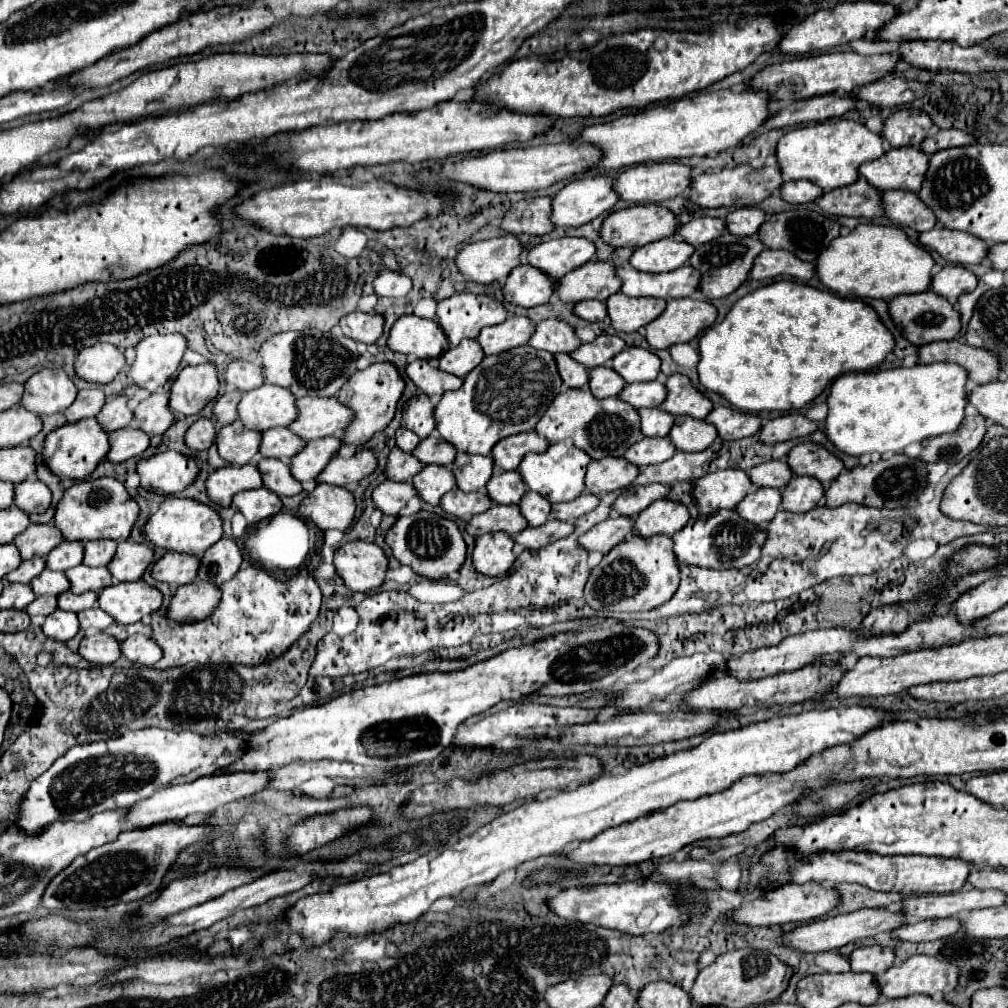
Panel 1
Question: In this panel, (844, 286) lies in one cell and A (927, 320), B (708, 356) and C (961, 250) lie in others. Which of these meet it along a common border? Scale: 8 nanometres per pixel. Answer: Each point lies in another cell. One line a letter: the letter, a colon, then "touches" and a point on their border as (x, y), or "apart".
A: touches (908, 294)
B: touches (842, 297)
C: touches (923, 247)

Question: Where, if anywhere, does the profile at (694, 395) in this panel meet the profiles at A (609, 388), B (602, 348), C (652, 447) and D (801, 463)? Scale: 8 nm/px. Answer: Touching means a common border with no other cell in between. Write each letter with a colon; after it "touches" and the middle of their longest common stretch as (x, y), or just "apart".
A: apart
B: apart
C: apart
D: apart

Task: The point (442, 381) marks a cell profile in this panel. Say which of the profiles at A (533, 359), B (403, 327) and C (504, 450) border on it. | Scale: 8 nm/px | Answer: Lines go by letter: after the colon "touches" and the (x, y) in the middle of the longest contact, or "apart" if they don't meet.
A: touches (453, 390)
B: touches (421, 359)
C: apart

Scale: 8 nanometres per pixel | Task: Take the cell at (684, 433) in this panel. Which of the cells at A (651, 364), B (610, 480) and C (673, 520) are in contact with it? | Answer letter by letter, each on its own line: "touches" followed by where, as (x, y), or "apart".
A: apart
B: apart
C: apart

